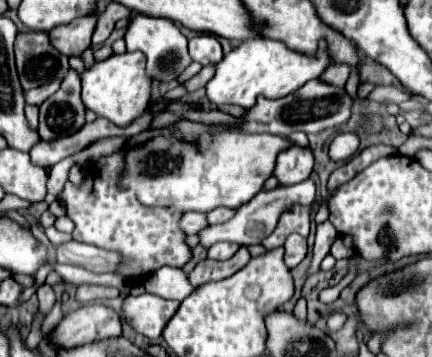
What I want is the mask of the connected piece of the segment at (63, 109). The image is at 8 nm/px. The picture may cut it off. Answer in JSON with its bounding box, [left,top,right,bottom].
[40,69,84,141]

